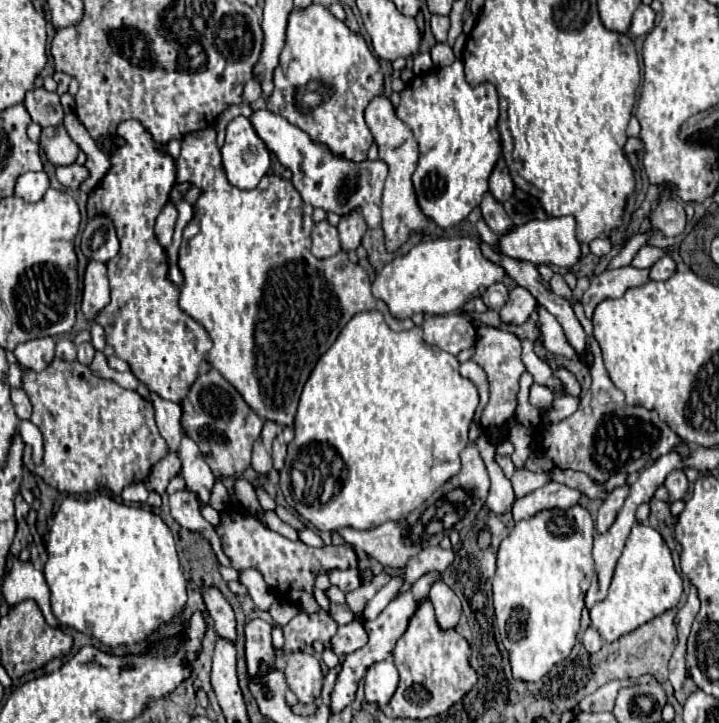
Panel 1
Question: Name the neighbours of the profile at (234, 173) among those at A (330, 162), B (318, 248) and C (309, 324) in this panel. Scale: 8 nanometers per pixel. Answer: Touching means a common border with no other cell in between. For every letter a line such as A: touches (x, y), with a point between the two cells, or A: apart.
A: touches (258, 135)
B: apart
C: touches (233, 184)

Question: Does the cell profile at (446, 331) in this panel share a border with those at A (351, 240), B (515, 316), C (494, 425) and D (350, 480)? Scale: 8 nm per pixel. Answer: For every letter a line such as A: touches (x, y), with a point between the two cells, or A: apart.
A: apart
B: apart
C: touches (475, 337)
D: touches (434, 345)

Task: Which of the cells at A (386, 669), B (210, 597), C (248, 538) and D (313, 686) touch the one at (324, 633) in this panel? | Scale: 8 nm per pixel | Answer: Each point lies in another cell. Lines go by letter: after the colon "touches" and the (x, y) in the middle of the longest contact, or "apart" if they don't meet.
A: apart
B: apart
C: touches (309, 612)
D: touches (294, 651)

